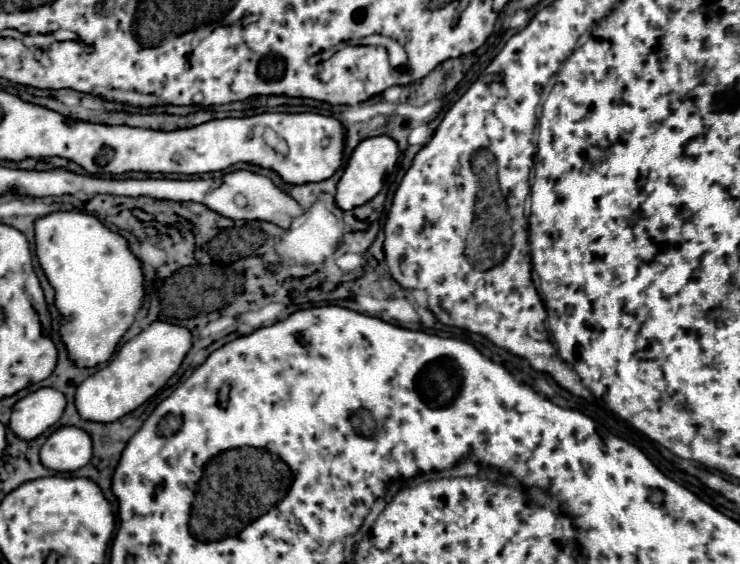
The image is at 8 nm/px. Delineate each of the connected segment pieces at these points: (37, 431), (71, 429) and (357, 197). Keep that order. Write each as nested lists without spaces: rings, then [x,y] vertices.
[[[38,388],[12,408],[10,430],[22,440],[34,440],[58,422],[66,408],[66,396],[56,388]]]
[[[62,426],[48,436],[40,448],[40,460],[56,472],[74,472],[92,458],[92,440],[78,426]]]
[[[374,136],[366,138],[358,144],[354,154],[350,156],[346,170],[338,182],[338,192],[336,192],[336,204],[342,210],[352,210],[356,206],[362,206],[370,202],[384,186],[384,178],[394,170],[398,162],[398,144],[390,136]]]

